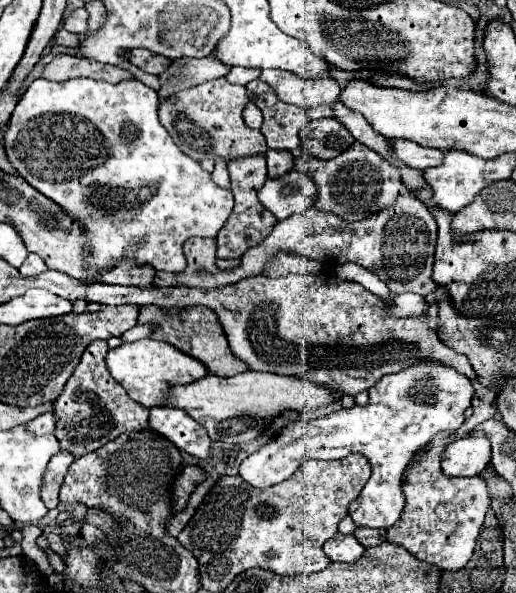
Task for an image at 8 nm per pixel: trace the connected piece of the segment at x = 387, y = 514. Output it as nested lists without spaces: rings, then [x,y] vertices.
[[[423,358],[397,374],[385,374],[369,390],[367,406],[353,406],[313,422],[289,424],[275,440],[241,462],[241,478],[251,486],[269,488],[291,478],[293,472],[311,458],[343,458],[359,452],[369,460],[373,474],[359,498],[349,506],[349,516],[357,526],[391,528],[405,506],[401,492],[403,470],[415,452],[437,432],[457,430],[465,422],[465,410],[471,406],[473,394],[473,384],[463,374],[451,370],[451,366]]]

